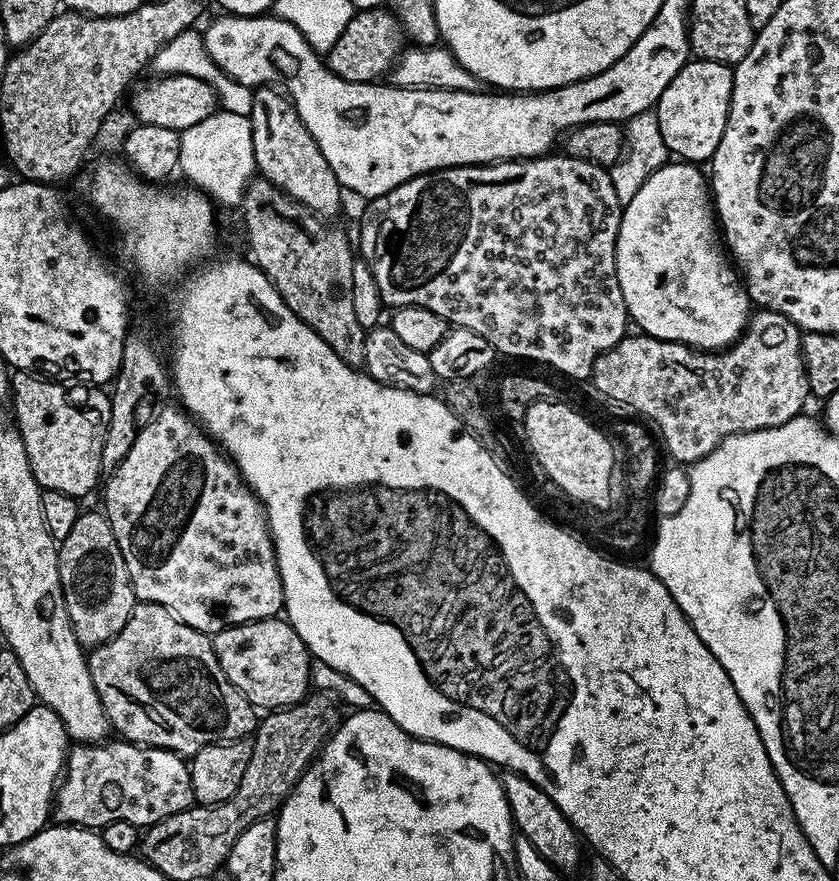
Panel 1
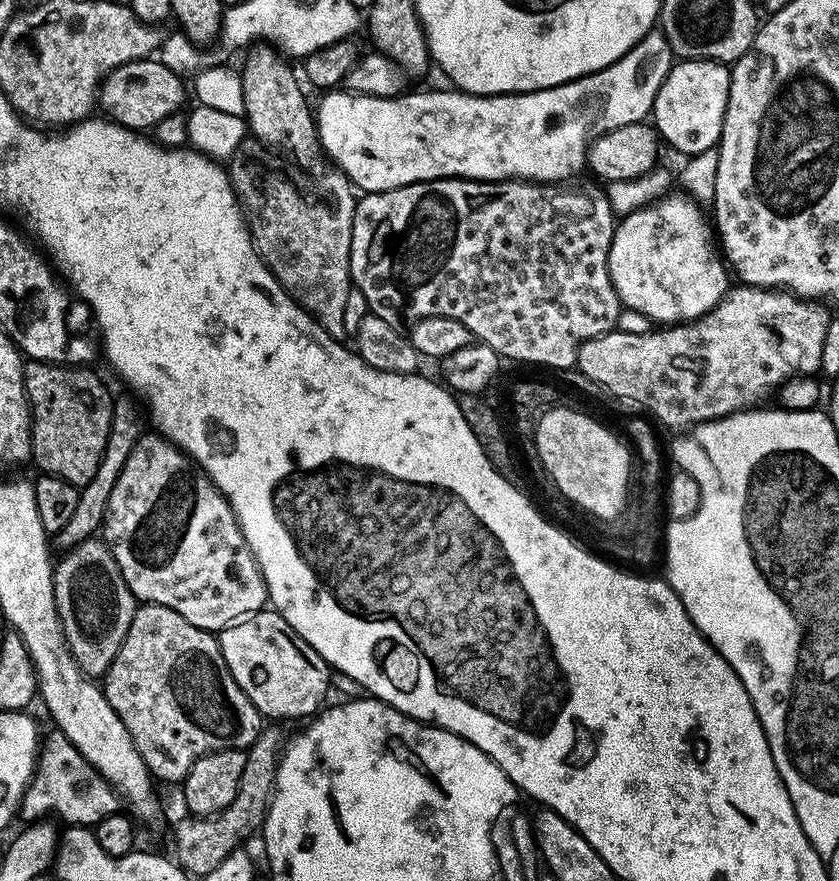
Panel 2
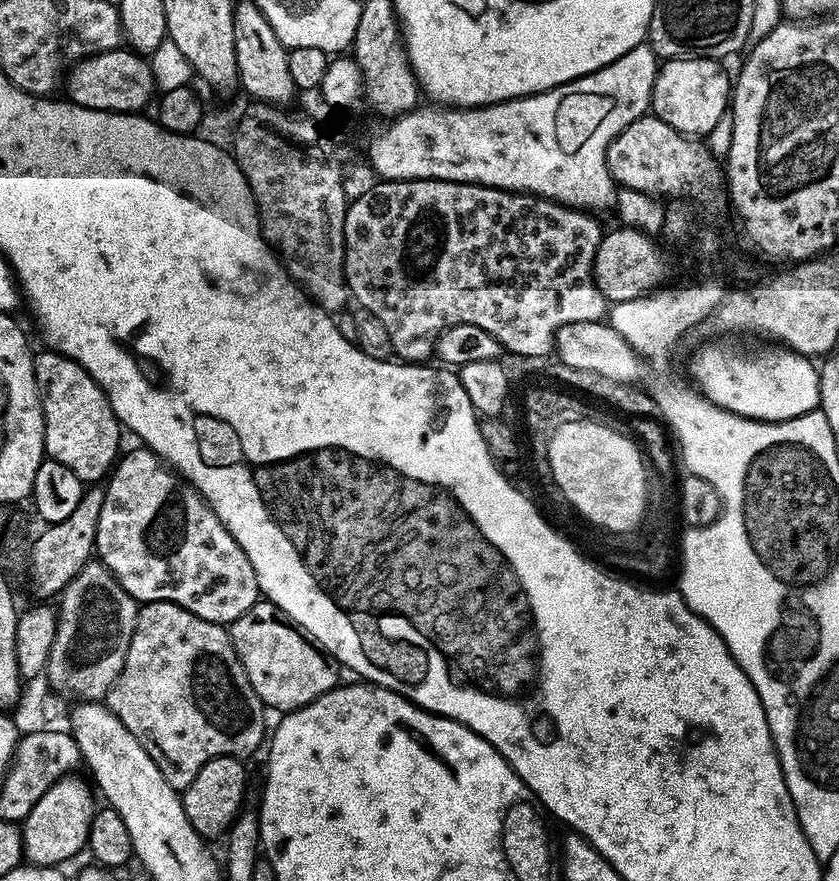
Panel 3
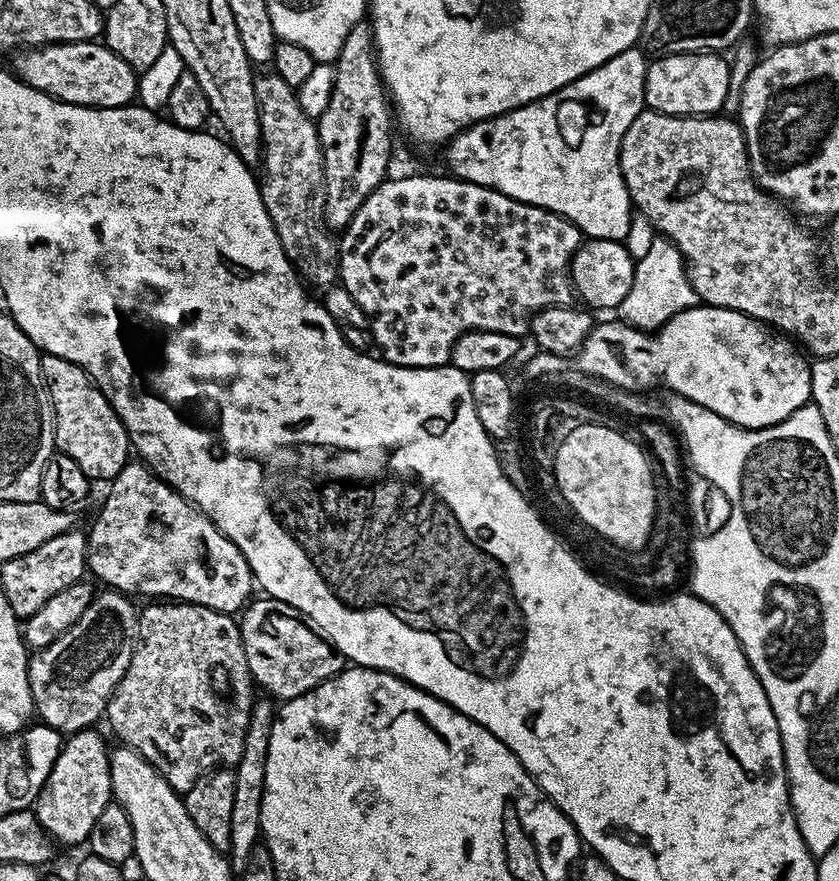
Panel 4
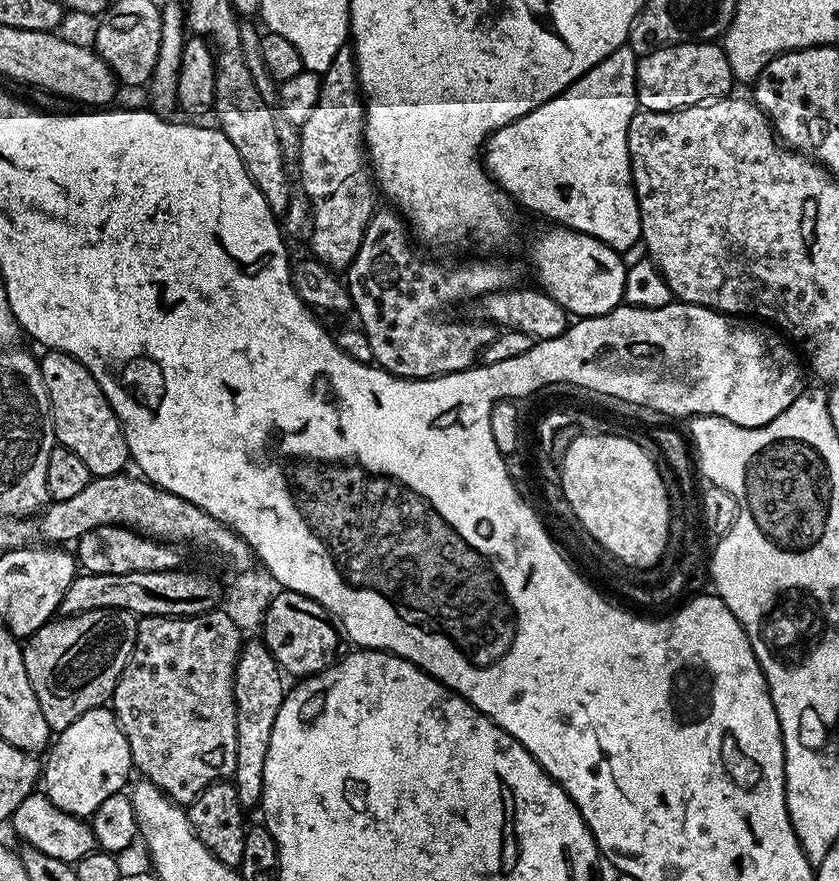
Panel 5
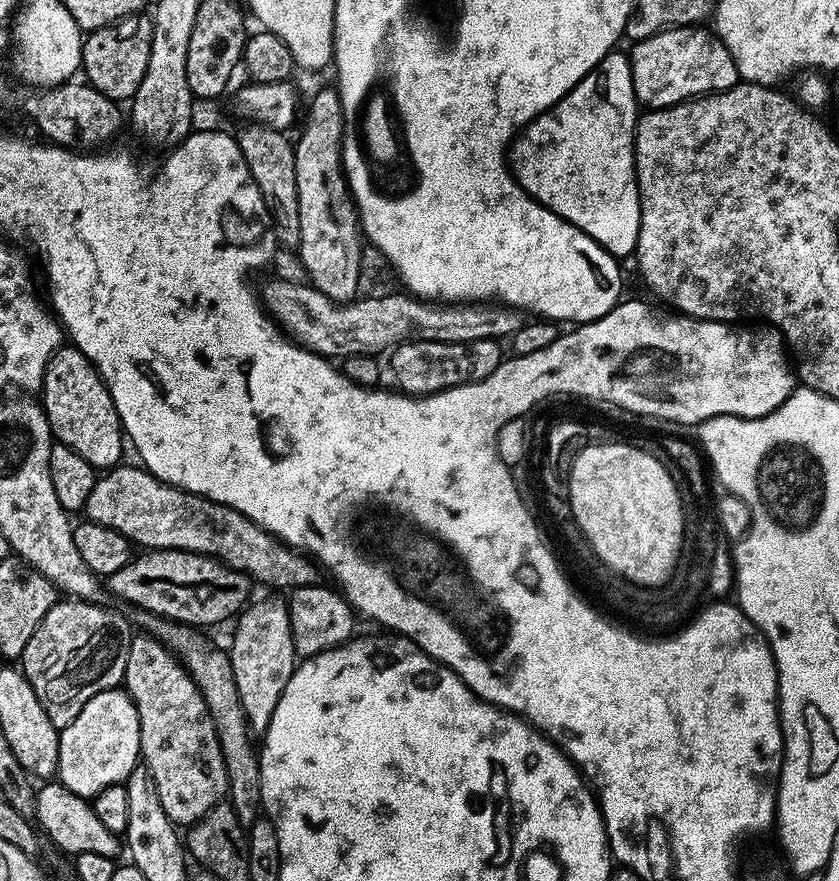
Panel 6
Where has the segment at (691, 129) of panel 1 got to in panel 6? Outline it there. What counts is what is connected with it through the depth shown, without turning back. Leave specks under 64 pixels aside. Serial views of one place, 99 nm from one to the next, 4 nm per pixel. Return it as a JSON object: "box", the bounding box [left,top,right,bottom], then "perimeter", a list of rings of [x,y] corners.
{"box":[631,26,738,109],"perimeter":[[[704,26],[668,28],[645,40],[637,40],[631,45],[632,85],[637,101],[645,109],[669,108],[672,104],[682,104],[686,100],[699,98],[705,94],[724,92],[738,83],[734,58],[730,58],[730,50],[726,50],[726,46],[715,31],[708,29],[707,32],[706,29]]]}

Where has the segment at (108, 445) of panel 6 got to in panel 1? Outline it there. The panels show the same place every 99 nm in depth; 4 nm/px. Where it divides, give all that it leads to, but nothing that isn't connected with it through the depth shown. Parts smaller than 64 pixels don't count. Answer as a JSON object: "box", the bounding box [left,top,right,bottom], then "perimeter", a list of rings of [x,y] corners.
{"box":[10,370,110,498],"perimeter":[[[16,370],[11,373],[10,401],[12,400],[12,408],[16,411],[14,427],[26,446],[26,458],[30,462],[30,470],[43,491],[58,490],[62,494],[83,498],[87,492],[95,490],[96,483],[98,488],[102,480],[100,467],[102,438],[106,438],[106,426],[110,422],[108,398],[109,393],[100,386],[78,383],[65,386],[59,379],[45,378],[28,370]]]}

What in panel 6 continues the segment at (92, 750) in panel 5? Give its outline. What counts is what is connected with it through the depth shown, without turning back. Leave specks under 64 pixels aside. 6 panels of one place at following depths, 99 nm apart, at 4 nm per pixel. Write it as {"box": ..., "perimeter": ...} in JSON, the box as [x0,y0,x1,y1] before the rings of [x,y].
{"box":[56,687,140,798],"perimeter":[[[123,687],[94,694],[94,698],[78,710],[78,718],[60,729],[56,776],[59,783],[74,794],[91,798],[106,790],[106,786],[124,784],[140,763],[138,710]]]}

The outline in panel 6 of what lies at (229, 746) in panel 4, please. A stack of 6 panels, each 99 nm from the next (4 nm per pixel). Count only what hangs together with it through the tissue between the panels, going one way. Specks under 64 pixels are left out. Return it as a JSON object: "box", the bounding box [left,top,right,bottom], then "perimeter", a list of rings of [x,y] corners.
{"box":[122,634,228,826],"perimeter":[[[136,634],[132,637],[122,687],[138,710],[140,758],[143,767],[148,768],[154,778],[154,786],[158,786],[162,810],[166,810],[172,823],[177,826],[197,824],[228,794],[226,762],[222,756],[222,746],[218,742],[216,722],[208,712],[200,687],[192,680],[184,665],[172,655],[171,650],[156,637],[147,634]]]}

